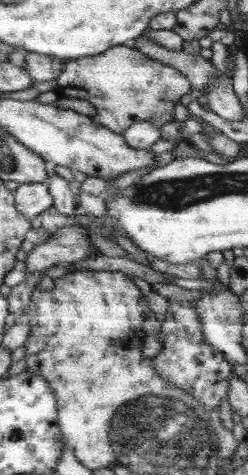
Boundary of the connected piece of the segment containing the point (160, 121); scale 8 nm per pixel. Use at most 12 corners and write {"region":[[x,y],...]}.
{"region":[[131,43],[65,60],[54,89],[123,133],[175,122],[184,73]]}

